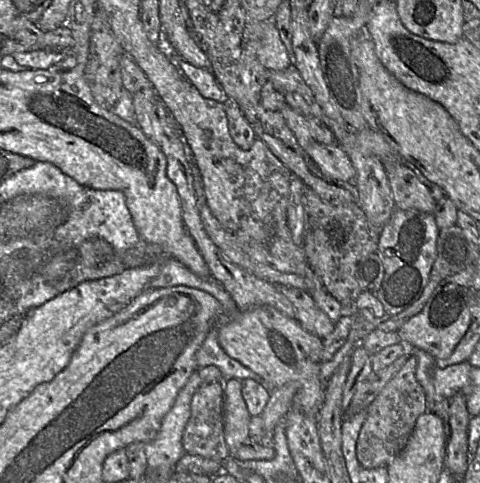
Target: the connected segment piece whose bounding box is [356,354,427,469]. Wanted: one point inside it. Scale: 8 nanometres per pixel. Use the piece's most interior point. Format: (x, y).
(390, 420)

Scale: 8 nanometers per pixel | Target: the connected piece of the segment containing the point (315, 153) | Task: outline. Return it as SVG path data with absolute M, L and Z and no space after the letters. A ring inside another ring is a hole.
M313 141L307 147L306 155L324 176L344 182L355 181L356 170L346 152L337 143L324 145Z

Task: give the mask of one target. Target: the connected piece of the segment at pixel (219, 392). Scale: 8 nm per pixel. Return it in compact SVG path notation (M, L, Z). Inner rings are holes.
M223 381L202 383L192 397L191 415L183 433L182 443L187 453L213 460L224 460L230 456L224 437L223 406Z

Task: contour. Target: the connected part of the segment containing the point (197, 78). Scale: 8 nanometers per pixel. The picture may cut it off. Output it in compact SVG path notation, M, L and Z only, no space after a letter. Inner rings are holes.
M163 35L156 46L177 66L181 74L198 90L202 97L221 103L229 99L209 70L196 67L173 55L172 47Z

